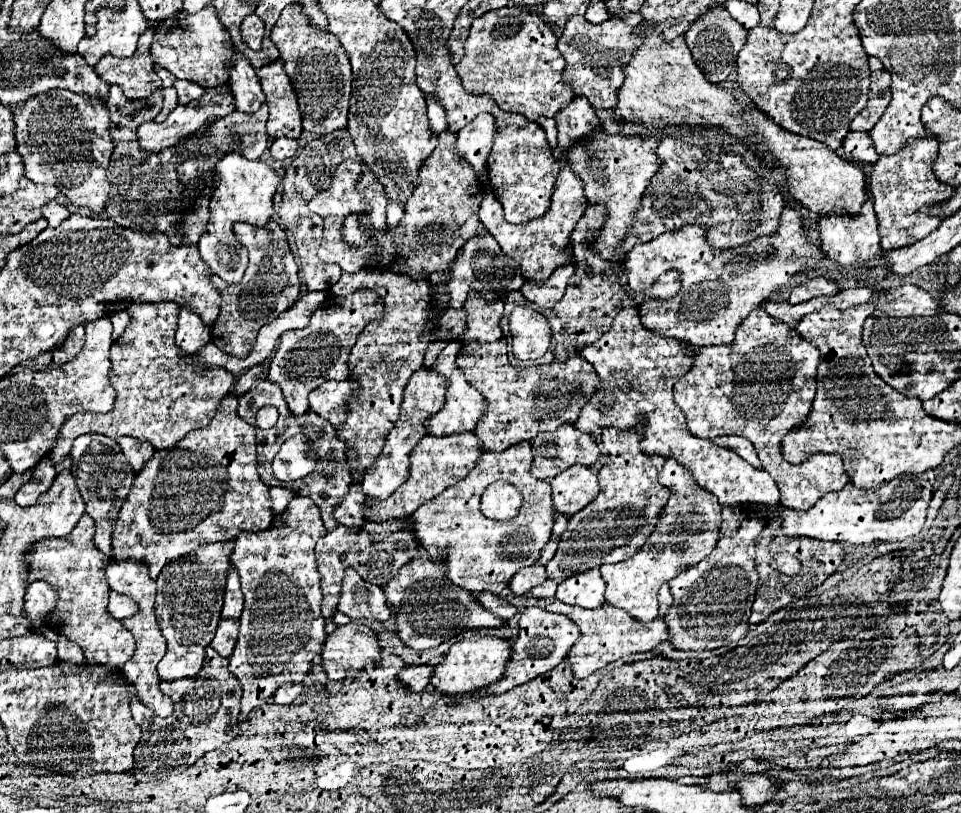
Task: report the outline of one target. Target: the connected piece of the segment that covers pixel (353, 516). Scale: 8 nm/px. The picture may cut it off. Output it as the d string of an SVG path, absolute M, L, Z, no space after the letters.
M352 484L350 494L346 494L344 504L336 508L334 518L344 524L344 526L362 526L364 516L362 516L362 504L364 504L366 496L362 492L360 484Z

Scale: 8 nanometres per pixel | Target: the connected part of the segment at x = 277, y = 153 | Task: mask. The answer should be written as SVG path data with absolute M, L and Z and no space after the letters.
M274 138L272 144L270 144L270 154L274 160L286 160L286 158L292 158L298 150L298 142L292 140L292 138Z

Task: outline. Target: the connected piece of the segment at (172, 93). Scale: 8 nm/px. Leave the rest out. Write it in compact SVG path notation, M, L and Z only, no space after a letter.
M164 88L164 106L162 106L162 112L156 116L156 122L162 122L176 106L178 106L176 90L174 88Z

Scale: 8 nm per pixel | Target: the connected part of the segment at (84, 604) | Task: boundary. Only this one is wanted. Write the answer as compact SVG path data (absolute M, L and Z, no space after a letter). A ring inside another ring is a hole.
M84 514L82 520L78 522L78 526L68 536L44 538L44 540L34 542L32 554L26 560L28 562L28 582L44 580L56 588L56 594L58 594L56 608L44 620L44 624L48 628L74 640L82 648L88 664L106 664L106 666L122 668L124 662L130 660L134 654L134 638L106 610L110 588L108 588L104 570L106 570L110 558L106 558L94 546L92 538L94 538L94 520L88 514ZM102 632L108 638L106 652L90 646L90 640L94 640L94 634L102 634Z

